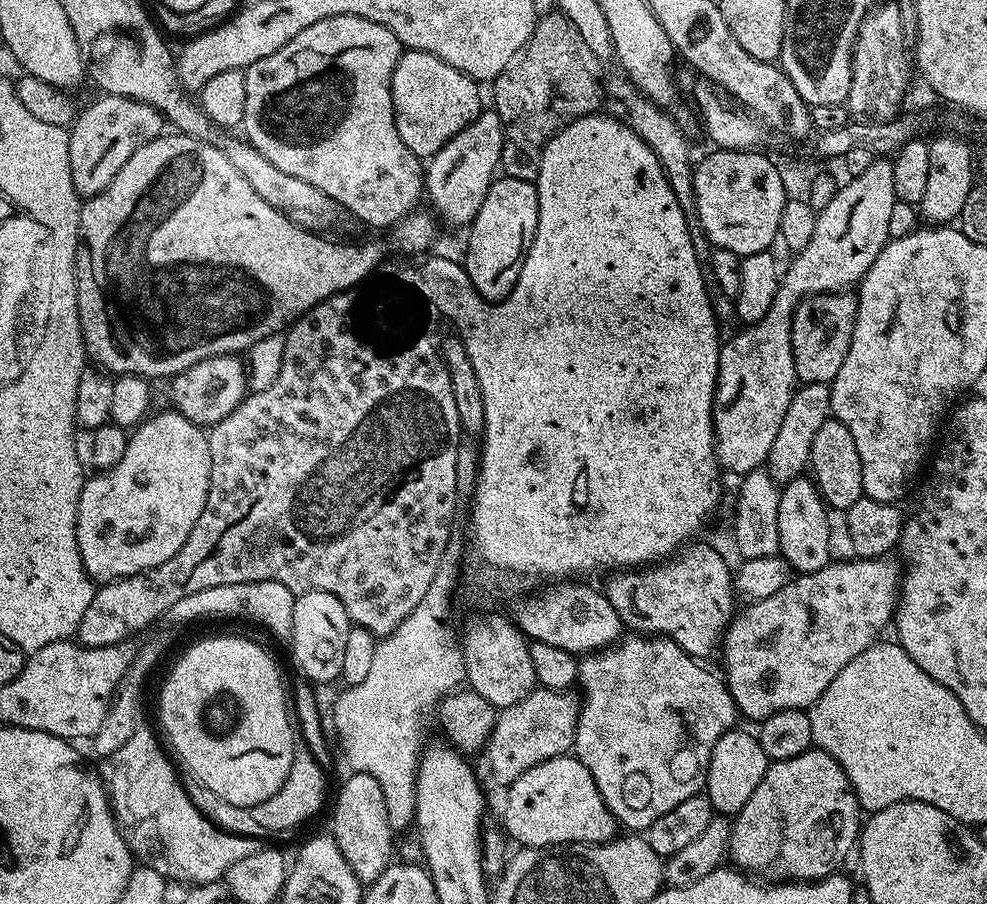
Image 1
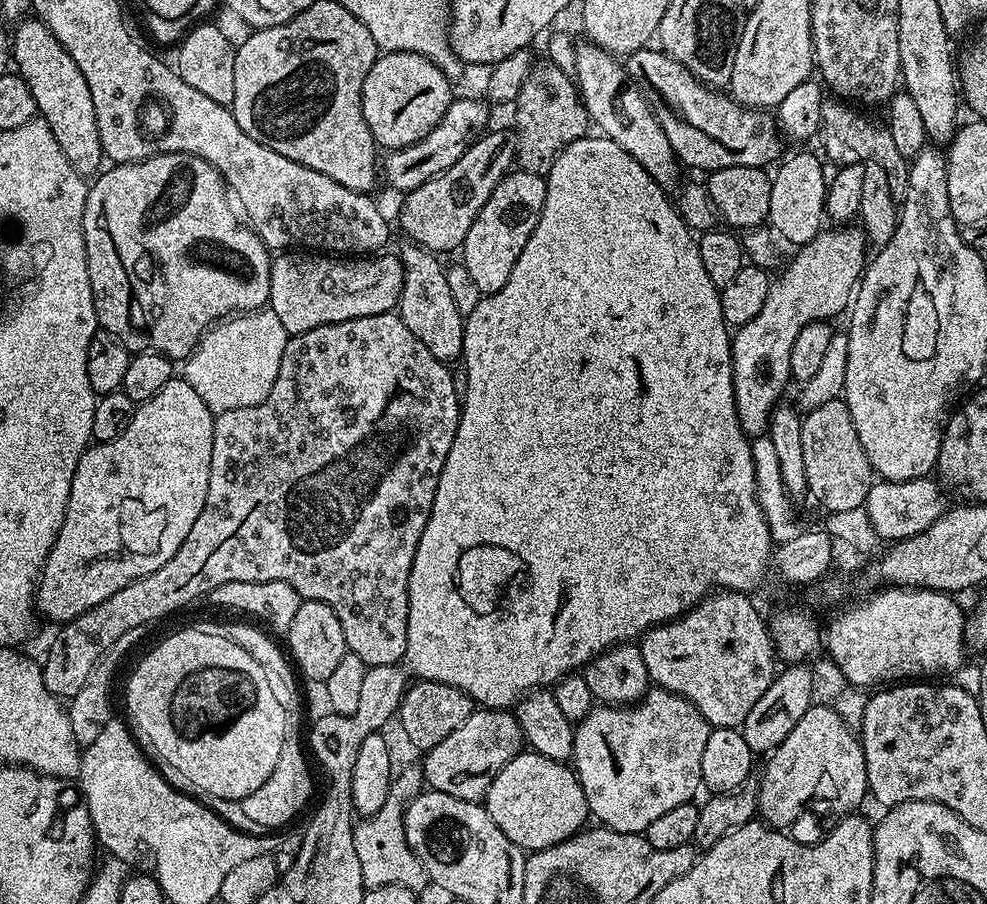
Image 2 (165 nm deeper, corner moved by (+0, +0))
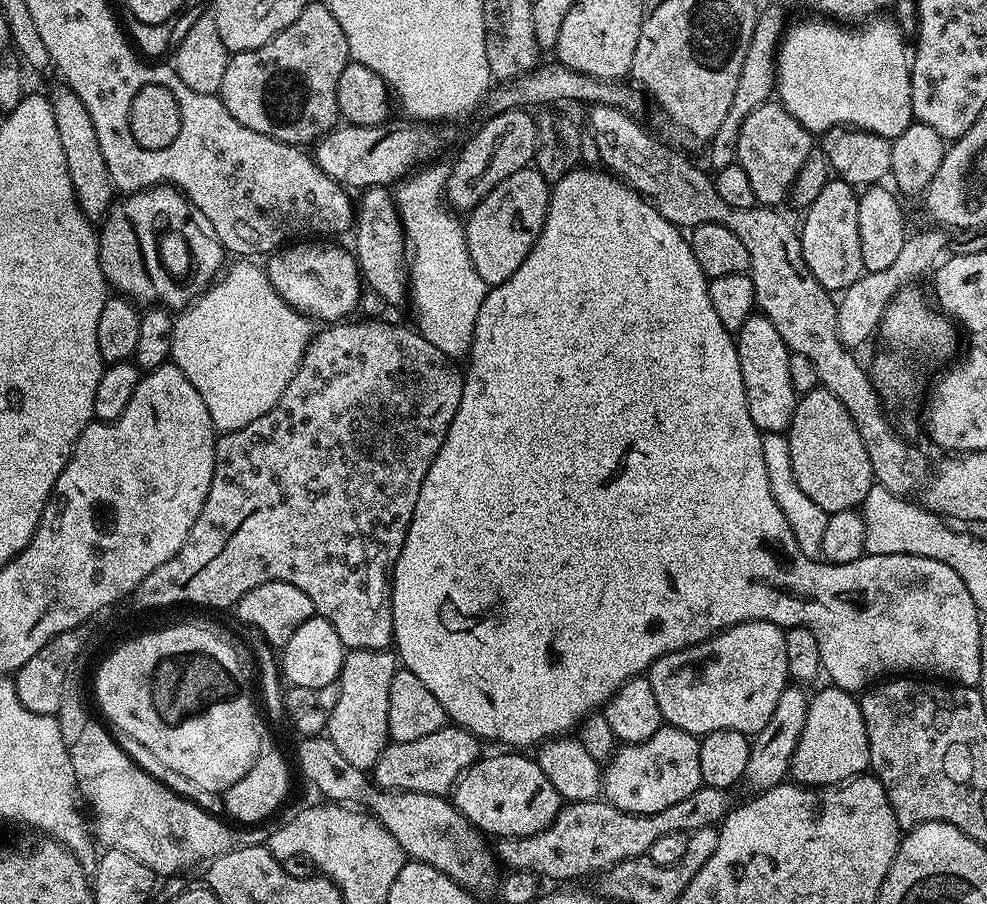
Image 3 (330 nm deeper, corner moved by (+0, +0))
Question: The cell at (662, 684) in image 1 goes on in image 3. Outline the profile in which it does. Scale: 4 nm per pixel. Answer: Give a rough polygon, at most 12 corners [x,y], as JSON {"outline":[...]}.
{"outline":[[662,726],[617,747],[603,799],[639,816],[701,786],[700,740]]}

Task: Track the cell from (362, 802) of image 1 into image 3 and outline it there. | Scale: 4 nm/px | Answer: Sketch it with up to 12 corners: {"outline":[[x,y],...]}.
{"outline":[[352,650],[326,735],[375,769],[388,747],[395,651]]}

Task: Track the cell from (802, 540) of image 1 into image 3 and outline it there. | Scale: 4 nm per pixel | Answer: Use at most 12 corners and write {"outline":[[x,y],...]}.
{"outline":[[753,316],[735,337],[750,418],[784,434],[798,393],[782,334]]}

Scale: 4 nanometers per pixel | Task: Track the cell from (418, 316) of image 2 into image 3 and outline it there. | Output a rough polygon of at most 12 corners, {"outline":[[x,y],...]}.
{"outline":[[387,187],[354,208],[360,275],[388,304],[405,303],[410,256]]}

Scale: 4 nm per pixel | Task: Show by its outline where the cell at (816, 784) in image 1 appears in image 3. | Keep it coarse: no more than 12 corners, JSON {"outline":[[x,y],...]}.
{"outline":[[809,699],[790,776],[839,786],[869,767],[859,699]]}

